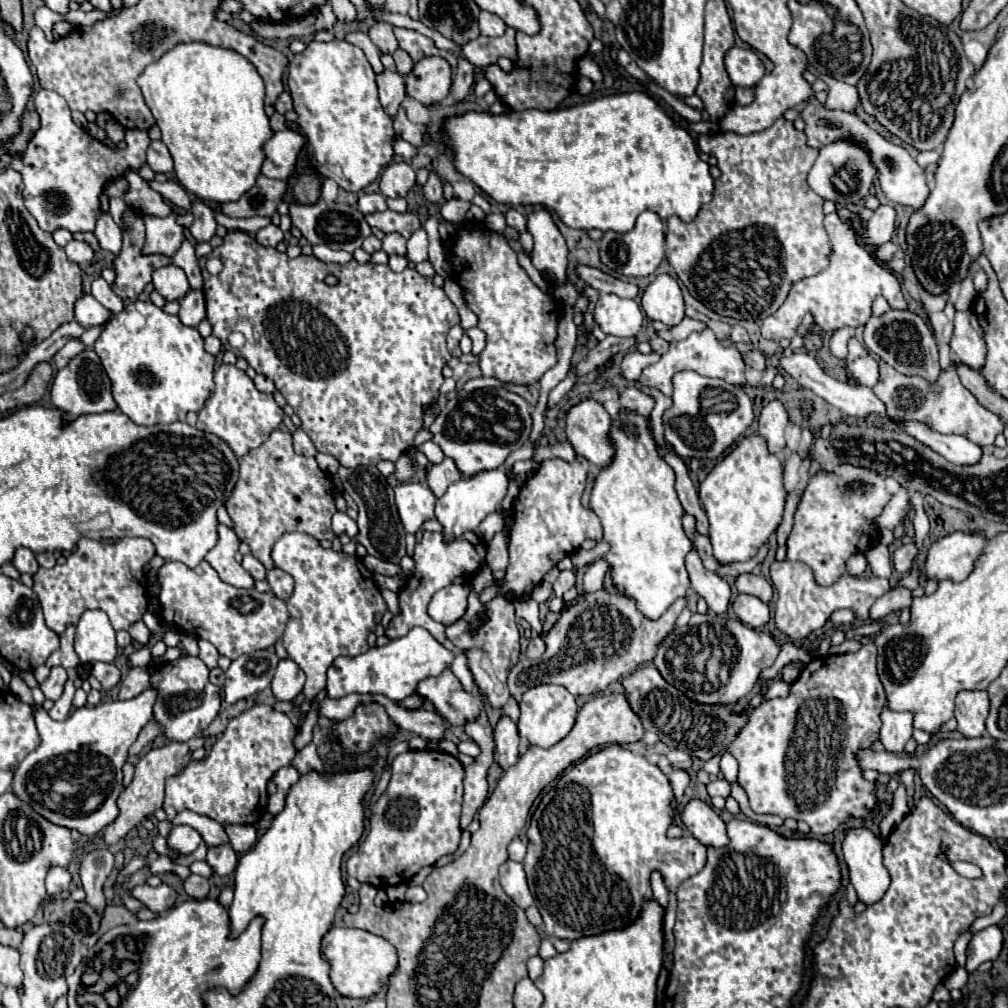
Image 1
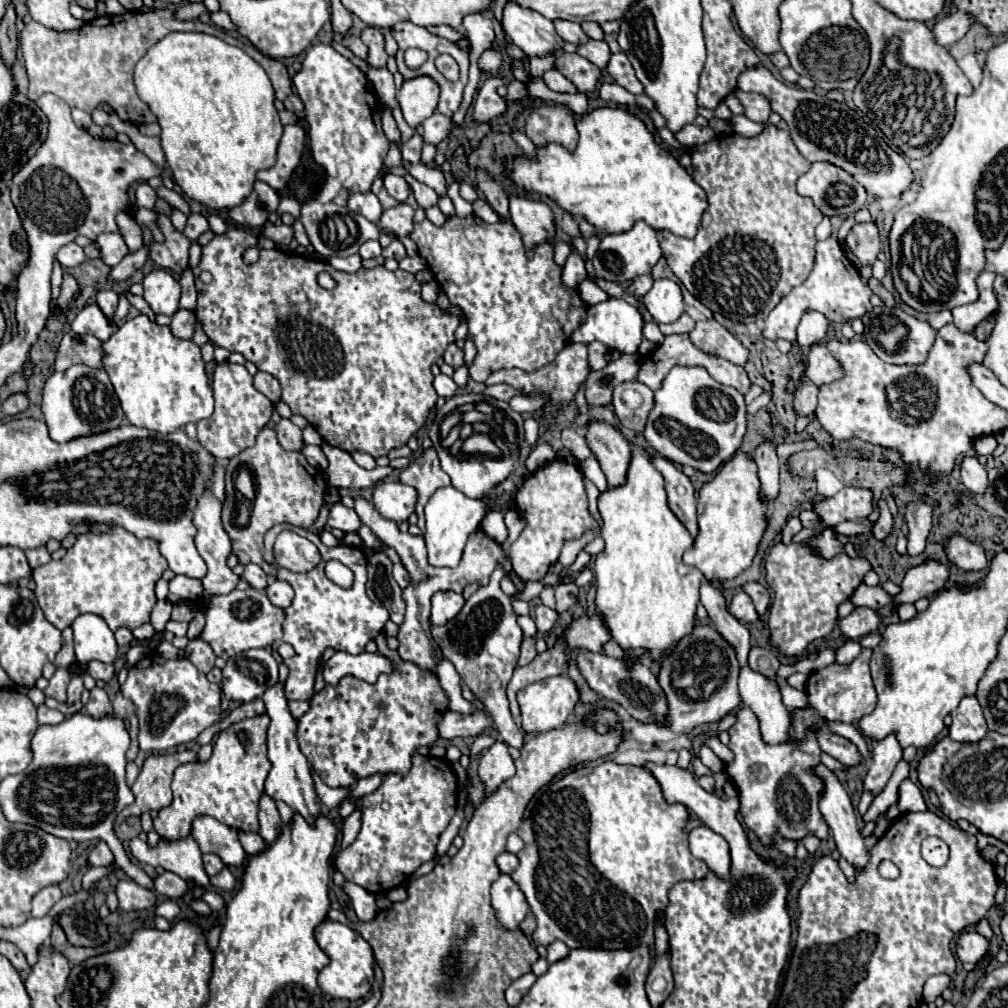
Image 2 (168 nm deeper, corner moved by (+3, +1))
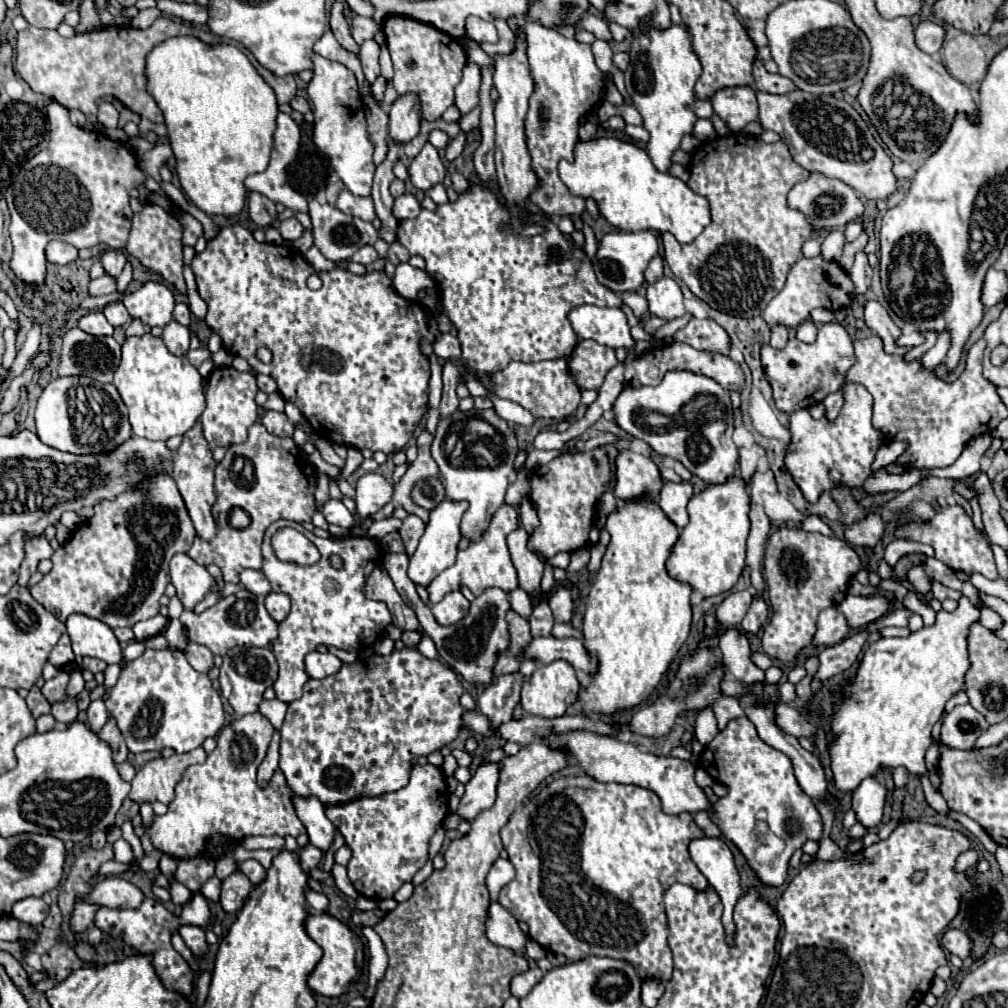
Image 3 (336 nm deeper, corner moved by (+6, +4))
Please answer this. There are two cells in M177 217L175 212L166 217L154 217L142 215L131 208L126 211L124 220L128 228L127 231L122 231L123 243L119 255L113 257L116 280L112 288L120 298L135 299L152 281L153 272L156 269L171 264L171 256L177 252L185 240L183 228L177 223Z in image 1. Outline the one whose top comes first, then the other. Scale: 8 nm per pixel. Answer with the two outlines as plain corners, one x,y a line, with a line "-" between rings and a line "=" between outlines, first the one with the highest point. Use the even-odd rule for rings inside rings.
134,209
126,211
124,220
128,228
122,231
123,243
119,255
113,257
116,280
112,288
123,300
135,299
152,281
156,269
171,264
171,259
165,255
142,255
146,238
143,217
=
175,212
166,217
144,215
146,238
142,255
159,254
171,258
177,252
185,240
183,228
177,223
177,217

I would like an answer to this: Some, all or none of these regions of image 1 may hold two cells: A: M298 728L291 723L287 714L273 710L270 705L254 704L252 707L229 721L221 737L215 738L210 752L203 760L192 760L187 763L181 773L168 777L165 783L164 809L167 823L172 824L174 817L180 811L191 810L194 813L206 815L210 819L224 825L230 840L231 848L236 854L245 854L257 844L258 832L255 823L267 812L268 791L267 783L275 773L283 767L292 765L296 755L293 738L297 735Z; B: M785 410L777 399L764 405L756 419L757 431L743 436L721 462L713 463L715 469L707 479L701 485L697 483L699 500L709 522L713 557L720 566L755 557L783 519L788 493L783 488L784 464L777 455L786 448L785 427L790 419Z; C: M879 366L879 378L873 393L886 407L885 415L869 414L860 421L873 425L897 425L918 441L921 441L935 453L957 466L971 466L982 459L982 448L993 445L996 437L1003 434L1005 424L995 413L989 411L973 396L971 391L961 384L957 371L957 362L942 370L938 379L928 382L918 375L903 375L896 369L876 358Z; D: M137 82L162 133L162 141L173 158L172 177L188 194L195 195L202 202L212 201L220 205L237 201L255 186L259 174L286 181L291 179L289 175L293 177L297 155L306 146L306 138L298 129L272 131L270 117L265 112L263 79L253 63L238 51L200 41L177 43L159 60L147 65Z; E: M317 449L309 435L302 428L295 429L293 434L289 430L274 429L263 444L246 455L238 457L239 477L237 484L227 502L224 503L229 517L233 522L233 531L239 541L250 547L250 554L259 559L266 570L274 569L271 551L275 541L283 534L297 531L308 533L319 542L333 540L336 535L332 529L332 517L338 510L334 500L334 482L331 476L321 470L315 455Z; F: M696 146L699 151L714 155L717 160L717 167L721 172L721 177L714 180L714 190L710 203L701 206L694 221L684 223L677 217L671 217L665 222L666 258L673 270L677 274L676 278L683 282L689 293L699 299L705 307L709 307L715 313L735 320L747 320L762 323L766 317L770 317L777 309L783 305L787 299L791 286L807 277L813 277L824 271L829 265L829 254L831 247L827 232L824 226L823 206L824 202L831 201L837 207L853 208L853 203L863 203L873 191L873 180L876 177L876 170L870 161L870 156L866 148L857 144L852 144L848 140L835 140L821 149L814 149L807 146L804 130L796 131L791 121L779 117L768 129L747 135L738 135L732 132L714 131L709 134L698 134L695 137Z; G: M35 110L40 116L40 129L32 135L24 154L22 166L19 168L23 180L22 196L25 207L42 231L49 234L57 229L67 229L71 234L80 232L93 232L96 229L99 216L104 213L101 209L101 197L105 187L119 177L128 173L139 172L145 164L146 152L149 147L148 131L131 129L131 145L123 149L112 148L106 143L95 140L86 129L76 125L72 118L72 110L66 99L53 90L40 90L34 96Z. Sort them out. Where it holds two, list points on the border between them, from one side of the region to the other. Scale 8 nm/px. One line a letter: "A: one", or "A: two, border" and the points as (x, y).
A: two, border (224, 825), (235, 823), (252, 824), (254, 826)
B: two, border (756, 431), (766, 443), (768, 450), (776, 455)
C: two, border (897, 425), (905, 421), (920, 422), (944, 434), (952, 433), (964, 436), (982, 447)
D: two, border (274, 132), (262, 146), (265, 157), (260, 169), (261, 173)
E: two, border (292, 434), (292, 448), (298, 454), (314, 458)
F: two, border (818, 149), (816, 159), (808, 170), (806, 183), (824, 201)
G: one

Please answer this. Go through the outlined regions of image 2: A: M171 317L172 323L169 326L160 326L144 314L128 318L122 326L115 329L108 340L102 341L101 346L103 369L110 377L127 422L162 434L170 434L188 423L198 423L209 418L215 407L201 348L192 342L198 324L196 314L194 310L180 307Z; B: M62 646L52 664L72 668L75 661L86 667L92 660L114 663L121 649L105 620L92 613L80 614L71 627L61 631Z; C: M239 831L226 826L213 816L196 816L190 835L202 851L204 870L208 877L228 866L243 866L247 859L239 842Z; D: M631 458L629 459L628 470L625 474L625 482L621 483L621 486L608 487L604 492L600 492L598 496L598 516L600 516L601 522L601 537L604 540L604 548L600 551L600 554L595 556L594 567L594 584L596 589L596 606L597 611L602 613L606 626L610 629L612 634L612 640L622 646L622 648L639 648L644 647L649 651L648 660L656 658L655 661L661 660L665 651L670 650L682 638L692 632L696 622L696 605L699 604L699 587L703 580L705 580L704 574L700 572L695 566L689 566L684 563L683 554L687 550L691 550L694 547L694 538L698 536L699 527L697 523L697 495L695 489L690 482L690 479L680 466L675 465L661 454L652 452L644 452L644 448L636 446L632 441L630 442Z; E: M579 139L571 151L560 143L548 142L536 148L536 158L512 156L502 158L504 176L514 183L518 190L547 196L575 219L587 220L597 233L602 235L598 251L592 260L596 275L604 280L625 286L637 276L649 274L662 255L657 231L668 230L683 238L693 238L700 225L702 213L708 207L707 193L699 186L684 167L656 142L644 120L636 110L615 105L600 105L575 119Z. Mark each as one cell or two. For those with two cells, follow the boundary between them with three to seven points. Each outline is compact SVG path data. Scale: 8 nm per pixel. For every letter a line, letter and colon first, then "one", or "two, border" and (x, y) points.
A: two, border (169, 325), (171, 331), (178, 337), (191, 339)
B: two, border (71, 626), (72, 644), (76, 660)
C: two, border (203, 853), (214, 853), (226, 866)
D: two, border (651, 454), (651, 461), (663, 478), (664, 489), (667, 494), (667, 505), (693, 538)
E: two, border (657, 230), (643, 219), (638, 219), (627, 230), (601, 234)

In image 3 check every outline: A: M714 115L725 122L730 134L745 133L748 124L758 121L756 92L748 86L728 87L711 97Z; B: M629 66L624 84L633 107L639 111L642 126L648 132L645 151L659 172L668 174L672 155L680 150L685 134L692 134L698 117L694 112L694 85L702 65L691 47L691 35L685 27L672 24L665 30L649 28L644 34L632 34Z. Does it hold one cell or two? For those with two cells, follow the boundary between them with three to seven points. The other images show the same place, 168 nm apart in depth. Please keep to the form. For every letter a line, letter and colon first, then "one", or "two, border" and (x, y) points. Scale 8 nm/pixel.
A: one
B: one

